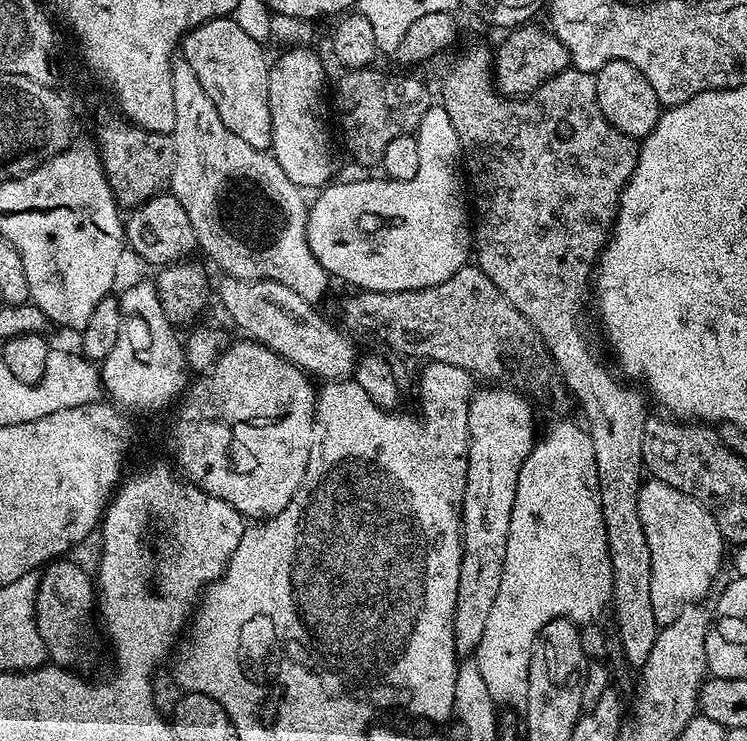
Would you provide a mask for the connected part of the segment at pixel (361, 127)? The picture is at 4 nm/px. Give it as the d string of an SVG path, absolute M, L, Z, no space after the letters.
M376 66L353 68L345 71L336 84L334 116L340 119L340 132L351 159L361 166L379 165L386 145L399 136L413 135L430 106L428 88L422 81L415 80L412 74L391 76L378 69Z

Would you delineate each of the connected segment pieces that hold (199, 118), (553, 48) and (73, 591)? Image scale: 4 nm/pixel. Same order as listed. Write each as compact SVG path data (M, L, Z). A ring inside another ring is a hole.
M173 59L170 86L174 90L170 135L176 155L170 192L182 202L182 210L186 210L190 226L194 226L199 251L204 251L221 268L221 273L239 280L282 282L282 286L290 286L294 294L302 294L306 302L319 305L328 292L330 277L308 245L310 204L307 199L304 201L305 193L286 178L286 170L278 166L271 151L254 150L254 146L242 142L238 134L230 134L230 130L222 126L218 110L214 110L214 102L210 102L206 90L202 90L202 82L198 82L190 62Z
M525 22L511 29L500 45L495 45L494 83L502 95L513 98L528 96L538 90L542 82L570 67L566 46L562 46L557 36L549 34L545 29L544 32L536 22Z
M57 558L45 565L39 573L38 591L36 591L36 626L44 643L47 659L53 665L69 670L79 669L79 664L88 656L88 628L83 624L88 611L94 608L94 582L83 572L72 558Z

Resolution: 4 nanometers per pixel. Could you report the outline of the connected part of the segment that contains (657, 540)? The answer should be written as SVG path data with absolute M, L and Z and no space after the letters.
M648 478L641 483L640 493L638 494L638 518L642 520L642 530L646 532L646 542L650 546L650 602L654 606L654 618L657 624L663 626L669 624L674 618L678 618L678 614L687 604L695 604L705 599L704 595L711 590L712 583L715 582L716 575L720 572L720 559L724 556L726 541L724 535L718 530L718 526L714 522L712 515L710 515L698 501L690 498L686 494L682 494L678 490L674 490L674 486L663 484L661 480Z

